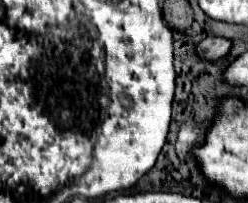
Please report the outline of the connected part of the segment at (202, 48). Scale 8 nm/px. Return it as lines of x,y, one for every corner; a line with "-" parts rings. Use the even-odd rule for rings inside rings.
205,38
195,46
195,54
201,60
219,60
223,58
231,48
231,40
227,38

